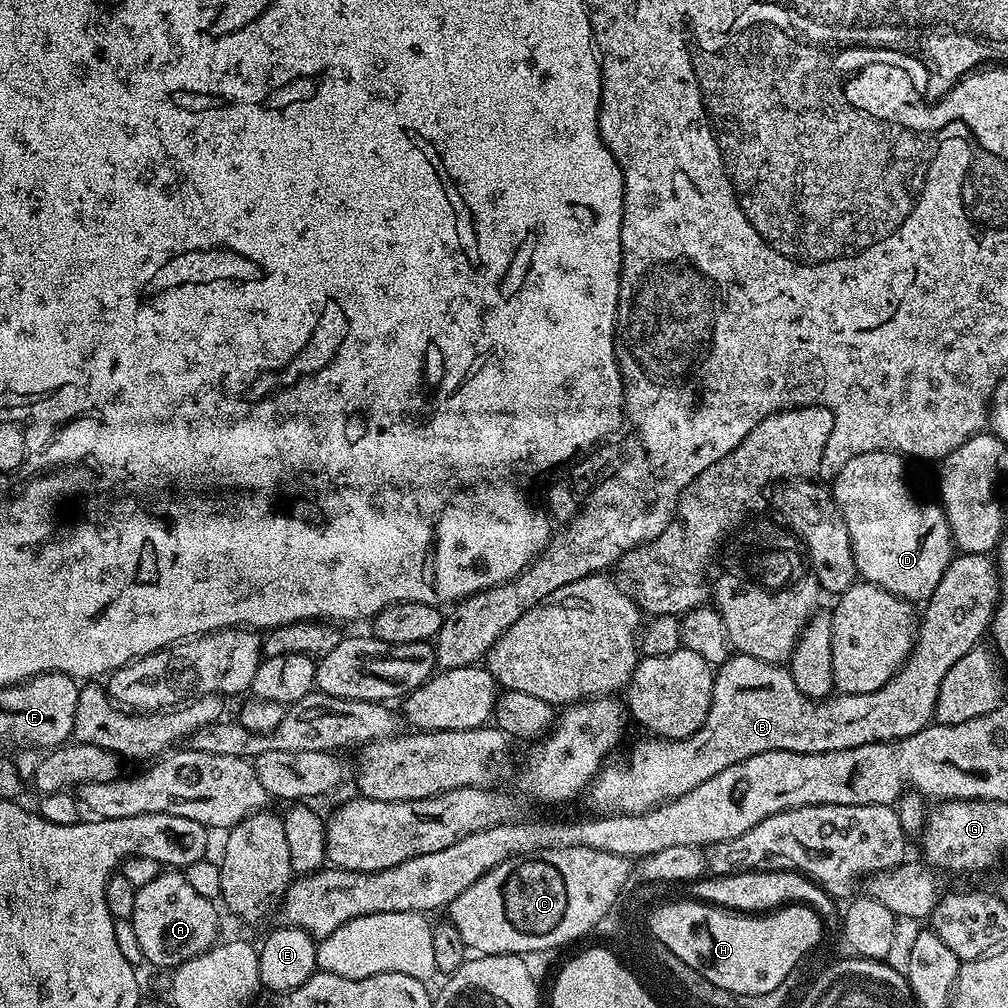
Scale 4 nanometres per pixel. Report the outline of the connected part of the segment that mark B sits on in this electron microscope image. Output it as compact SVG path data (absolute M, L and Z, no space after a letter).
M955 555L930 599L923 605L924 612L922 608L911 654L886 686L878 691L870 691L869 694L836 694L827 700L811 700L798 690L798 686L794 686L794 678L787 667L762 662L762 658L753 656L729 655L715 669L712 677L712 701L704 725L685 740L644 738L648 740L638 741L625 756L617 755L615 759L605 763L586 789L584 799L589 804L589 813L638 816L643 812L651 812L669 800L677 800L682 798L682 794L690 794L694 786L702 786L702 782L706 782L706 778L714 778L718 770L726 770L726 766L734 766L754 754L774 750L822 754L834 750L850 750L854 746L888 743L890 740L900 740L916 734L918 730L927 728L935 717L938 690L941 689L942 679L947 671L959 658L977 647L982 634L989 631L998 599L999 573L993 559L989 555Z

